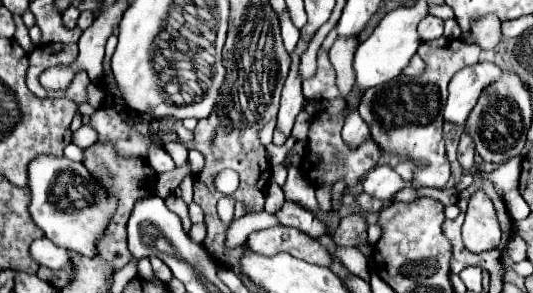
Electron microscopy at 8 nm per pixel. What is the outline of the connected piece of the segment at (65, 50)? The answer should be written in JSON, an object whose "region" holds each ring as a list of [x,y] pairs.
{"region":[[[46,43],[46,45],[40,45],[36,47],[32,53],[30,53],[30,67],[28,67],[28,75],[26,75],[26,83],[28,83],[28,89],[32,93],[36,93],[36,97],[40,99],[46,99],[46,91],[38,77],[44,69],[52,67],[52,65],[62,65],[62,63],[72,63],[74,57],[78,55],[78,45],[64,45],[64,43]]]}

